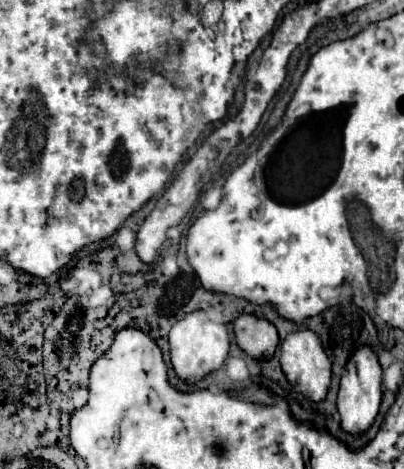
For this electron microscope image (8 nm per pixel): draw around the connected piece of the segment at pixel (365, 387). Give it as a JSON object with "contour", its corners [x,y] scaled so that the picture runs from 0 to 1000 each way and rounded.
{"contour":[[[903,736],[874,753],[869,770],[859,774],[859,800],[844,804],[834,872],[839,872],[849,919],[859,919],[869,928],[903,923],[923,906],[923,898],[938,881],[938,864],[943,864],[943,778],[938,778],[923,744]]]}

